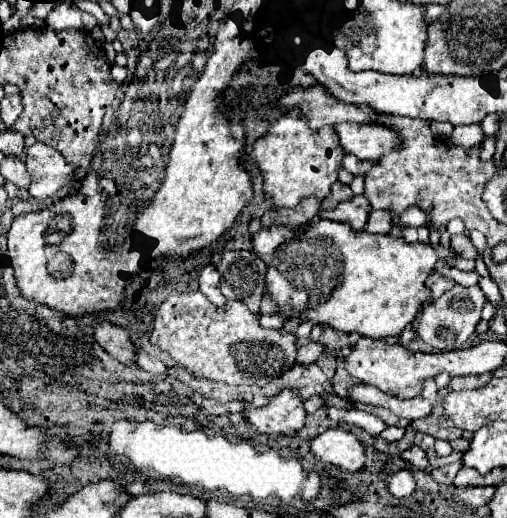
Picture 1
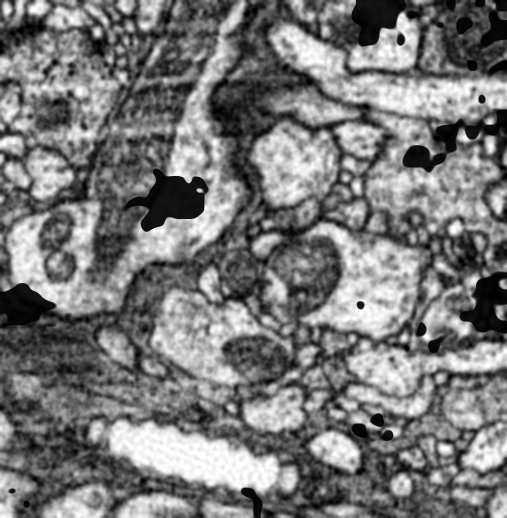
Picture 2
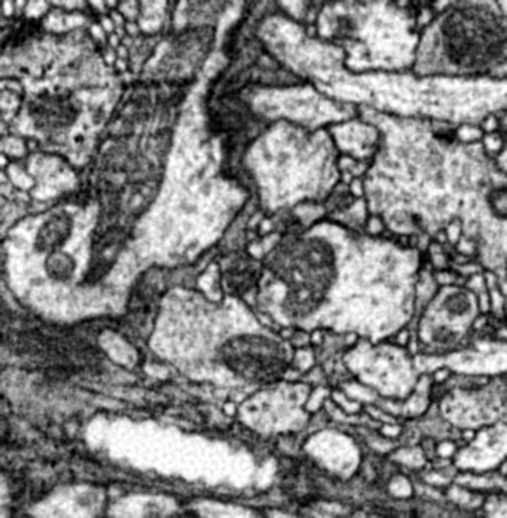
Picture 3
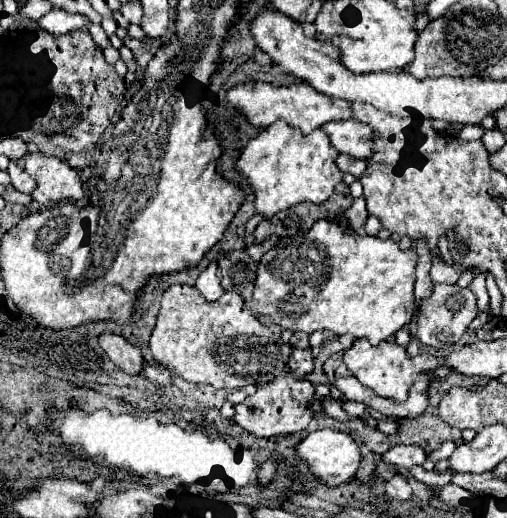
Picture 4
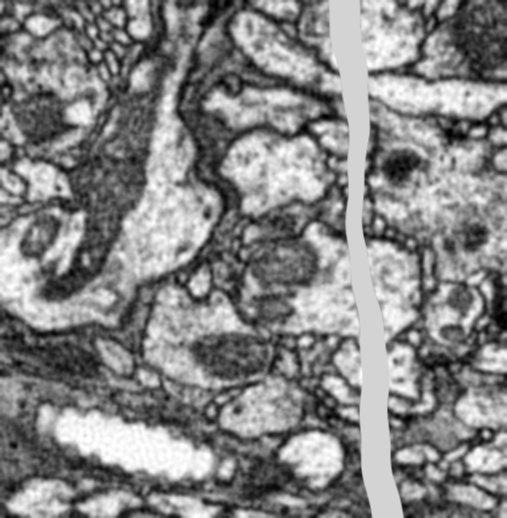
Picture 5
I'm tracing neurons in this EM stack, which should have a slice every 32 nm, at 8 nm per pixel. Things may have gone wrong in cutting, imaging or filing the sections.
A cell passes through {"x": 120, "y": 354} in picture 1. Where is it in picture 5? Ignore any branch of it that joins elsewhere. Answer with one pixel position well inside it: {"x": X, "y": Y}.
{"x": 118, "y": 358}

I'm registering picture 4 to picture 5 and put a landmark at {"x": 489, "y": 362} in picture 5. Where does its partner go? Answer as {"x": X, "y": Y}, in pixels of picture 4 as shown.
{"x": 477, "y": 363}

